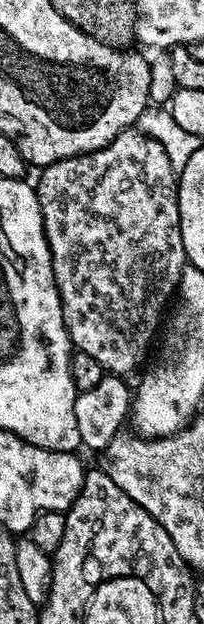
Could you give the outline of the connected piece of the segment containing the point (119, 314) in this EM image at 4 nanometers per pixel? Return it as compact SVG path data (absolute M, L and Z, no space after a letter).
M138 128L122 130L108 146L94 150L91 154L79 154L76 158L66 158L60 162L44 166L40 174L43 175L40 176L39 182L37 181L37 193L41 216L43 217L43 231L49 244L55 283L59 289L59 299L63 305L63 323L67 329L67 335L71 338L72 347L93 356L93 360L97 360L97 364L103 366L108 375L127 376L130 370L135 370L142 364L143 357L146 356L147 349L151 346L151 341L154 338L156 341L161 319L164 317L169 303L176 297L183 268L187 262L187 253L181 240L181 224L179 223L177 174L172 169L165 148L158 140L143 134Z

